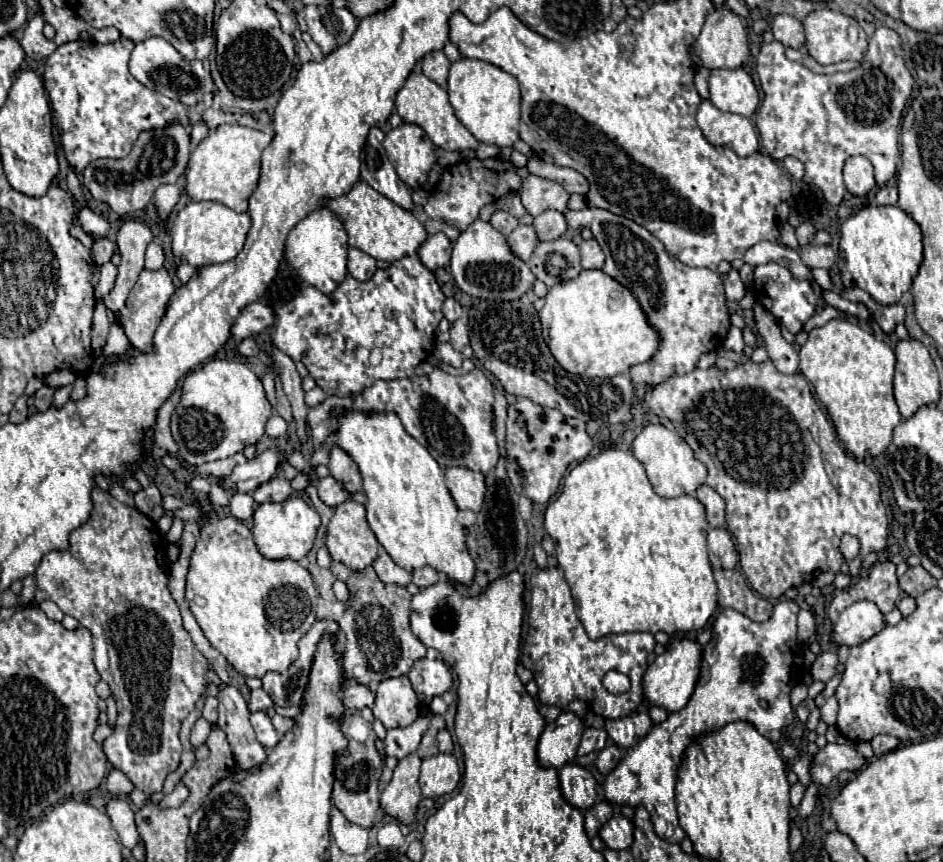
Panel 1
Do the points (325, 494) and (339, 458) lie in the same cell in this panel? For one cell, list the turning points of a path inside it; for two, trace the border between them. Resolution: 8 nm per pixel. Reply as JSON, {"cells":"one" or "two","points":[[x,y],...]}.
{"cells":"two","points":[[330,475],[333,476],[335,480],[342,482],[343,486],[345,486],[345,488],[350,492],[351,495]]}

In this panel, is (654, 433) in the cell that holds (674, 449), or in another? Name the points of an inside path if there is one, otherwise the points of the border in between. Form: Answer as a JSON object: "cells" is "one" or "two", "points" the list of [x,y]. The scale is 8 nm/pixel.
{"cells":"one","points":[[665,438]]}

